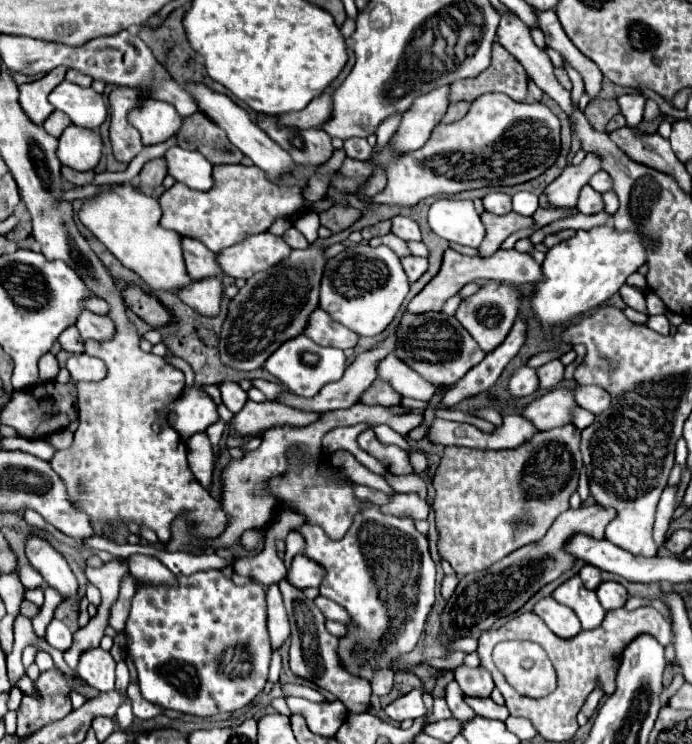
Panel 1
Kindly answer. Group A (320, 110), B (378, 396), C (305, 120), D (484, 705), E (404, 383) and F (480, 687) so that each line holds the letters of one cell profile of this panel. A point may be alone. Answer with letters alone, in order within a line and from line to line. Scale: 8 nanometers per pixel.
A C
B
D
E
F

